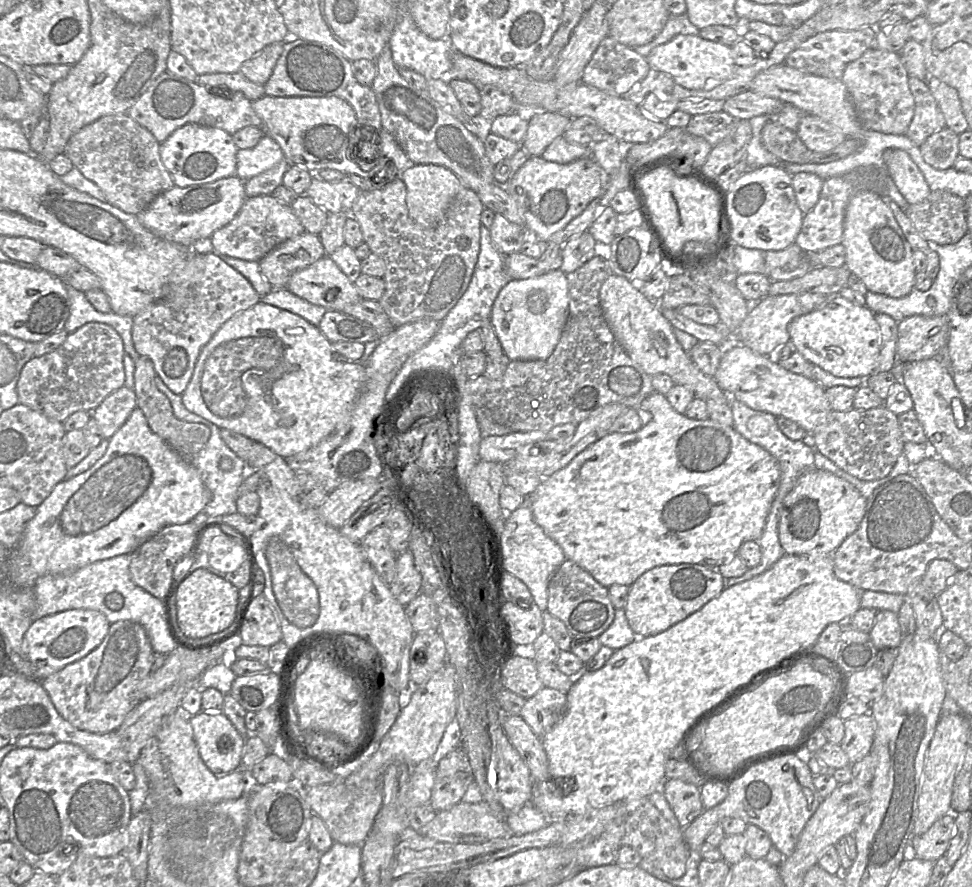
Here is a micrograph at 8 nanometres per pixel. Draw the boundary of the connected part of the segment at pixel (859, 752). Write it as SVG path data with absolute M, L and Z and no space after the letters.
M870 713L853 716L843 721L845 735L840 743L850 764L864 758L871 751L876 723Z

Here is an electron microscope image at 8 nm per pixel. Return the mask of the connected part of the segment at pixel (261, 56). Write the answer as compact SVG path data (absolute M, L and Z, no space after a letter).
M283 42L269 44L246 61L239 71L251 82L264 86L272 75L283 48Z

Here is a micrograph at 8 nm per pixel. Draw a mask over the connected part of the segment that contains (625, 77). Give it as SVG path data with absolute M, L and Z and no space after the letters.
M606 36L585 66L581 82L612 94L624 95L645 78L649 69L650 66L646 58L638 54L634 49L617 42L610 36Z

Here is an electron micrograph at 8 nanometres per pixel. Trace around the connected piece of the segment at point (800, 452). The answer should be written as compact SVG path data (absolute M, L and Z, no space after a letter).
M730 399L733 412L733 427L743 437L768 451L778 462L781 476L776 499L783 500L792 490L799 476L806 470L814 468L815 449L807 446L802 440L791 440L779 429L776 416L763 411L754 410L744 403Z

